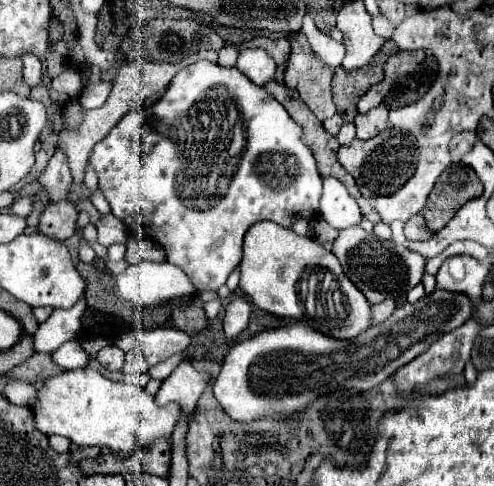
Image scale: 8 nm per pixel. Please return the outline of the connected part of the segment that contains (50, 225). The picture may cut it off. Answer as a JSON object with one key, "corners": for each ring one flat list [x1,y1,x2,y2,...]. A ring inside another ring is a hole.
{"corners":[[69,200,51,204,46,207,38,222,38,232,56,238,58,242,64,242,74,235,74,222,78,219,78,215,78,210]]}

